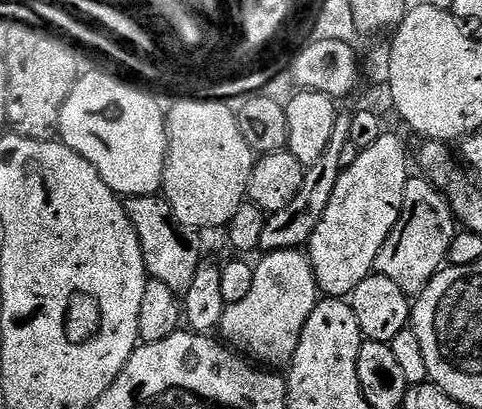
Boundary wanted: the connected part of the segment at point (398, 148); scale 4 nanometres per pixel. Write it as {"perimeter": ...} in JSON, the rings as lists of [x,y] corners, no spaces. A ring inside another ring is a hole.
{"perimeter":[[[392,131],[385,132],[374,147],[359,150],[354,163],[340,170],[326,213],[306,246],[321,294],[332,299],[347,298],[362,279],[373,276],[378,251],[382,251],[382,243],[386,243],[394,223],[398,223],[409,176],[404,145]]]}

